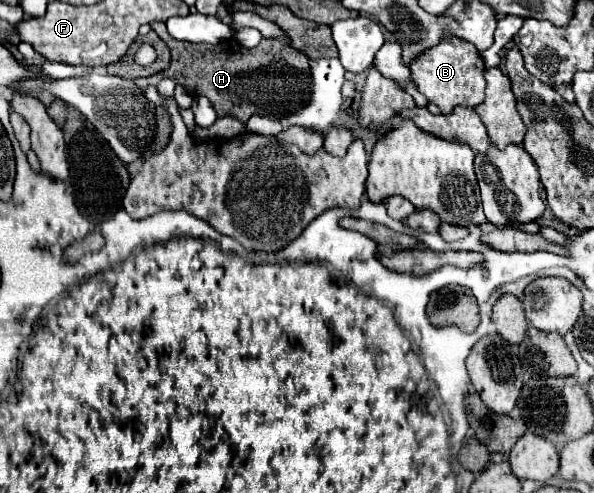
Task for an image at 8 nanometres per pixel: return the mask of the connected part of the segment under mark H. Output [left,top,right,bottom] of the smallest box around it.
[135,22,311,122]

